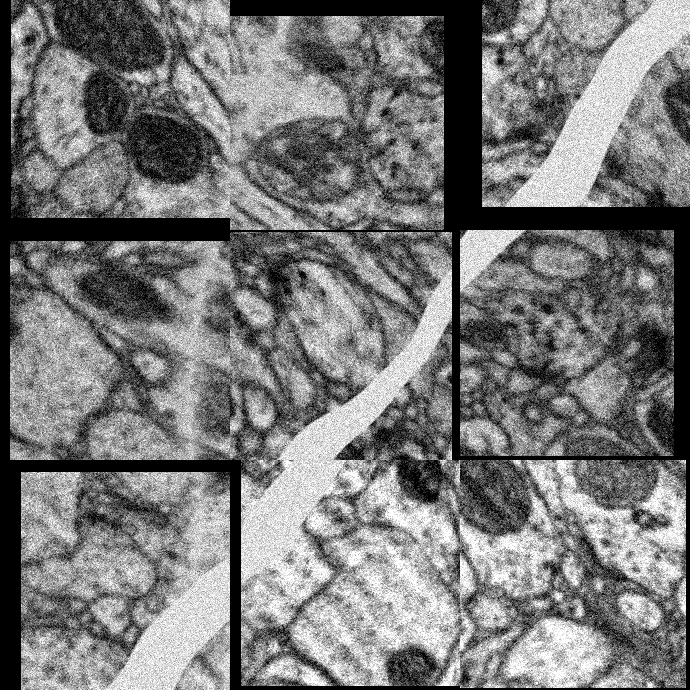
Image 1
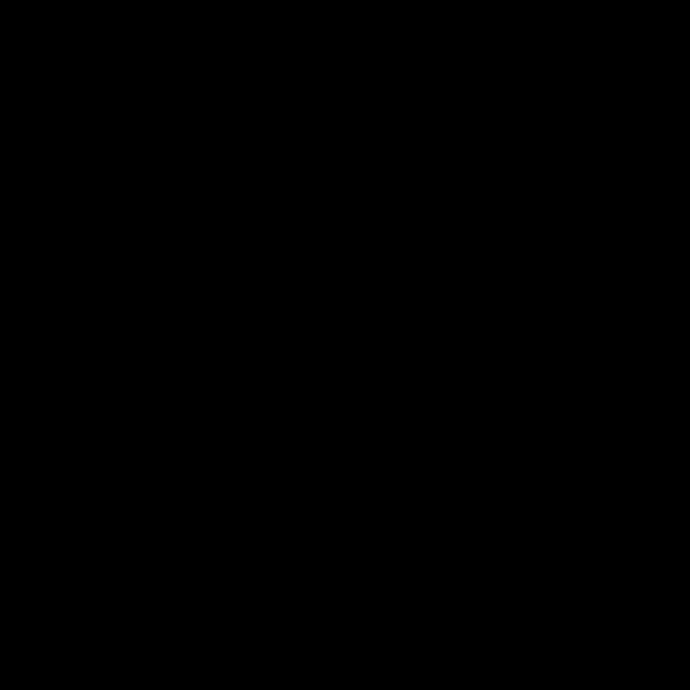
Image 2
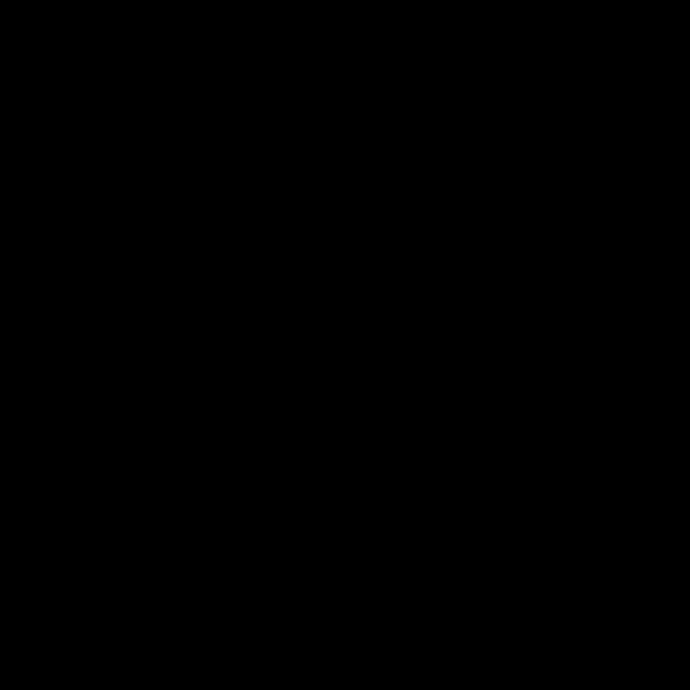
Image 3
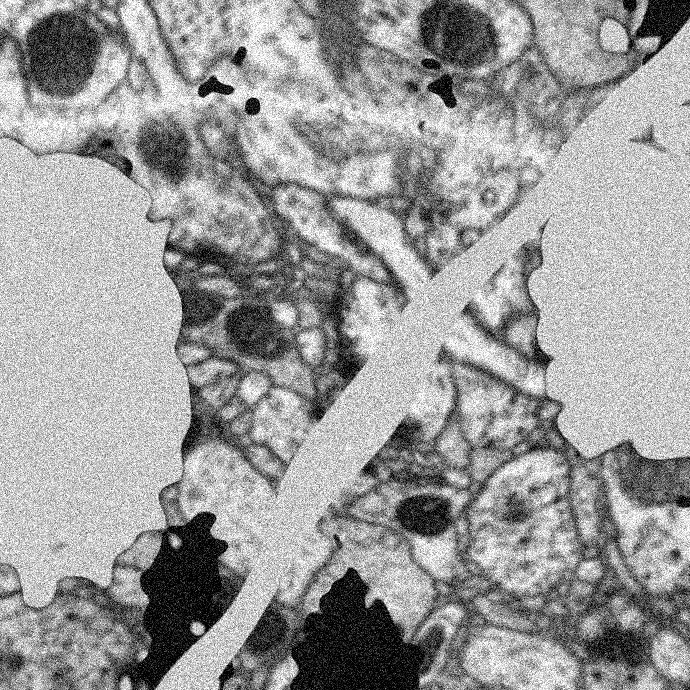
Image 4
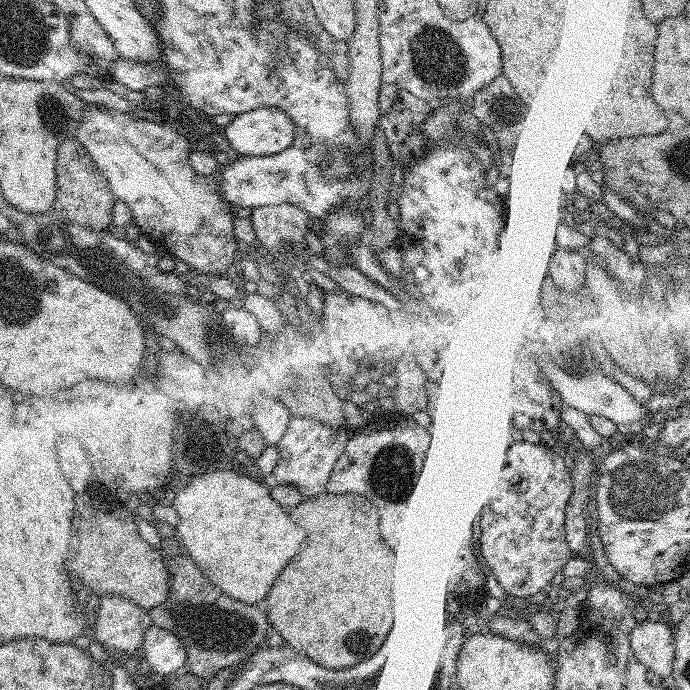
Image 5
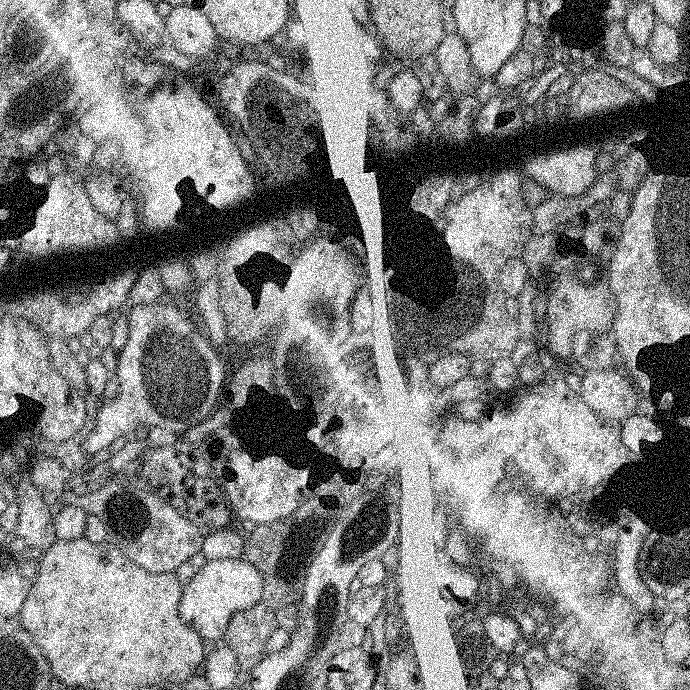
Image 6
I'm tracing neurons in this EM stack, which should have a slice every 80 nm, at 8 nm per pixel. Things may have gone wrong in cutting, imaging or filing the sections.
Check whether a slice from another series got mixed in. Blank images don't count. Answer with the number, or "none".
6

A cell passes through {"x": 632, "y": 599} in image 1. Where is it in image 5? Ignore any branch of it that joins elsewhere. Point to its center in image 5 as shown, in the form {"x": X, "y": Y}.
{"x": 652, "y": 641}

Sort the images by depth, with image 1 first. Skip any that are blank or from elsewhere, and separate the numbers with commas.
1, 4, 5

